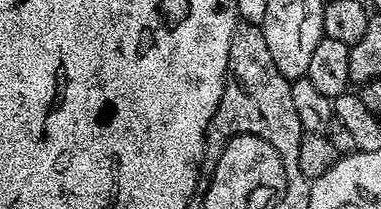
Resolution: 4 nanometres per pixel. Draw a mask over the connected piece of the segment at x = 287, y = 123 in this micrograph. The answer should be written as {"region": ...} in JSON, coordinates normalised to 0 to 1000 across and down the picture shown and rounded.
{"region":[[[627,105],[625,134],[609,158],[609,215],[598,215],[598,330],[588,445],[577,464],[577,502],[541,622],[541,722],[530,737],[533,842],[556,837],[596,665],[619,641],[669,641],[672,656],[688,656],[709,679],[743,761],[753,880],[764,900],[806,890],[808,861],[798,847],[798,828],[787,828],[787,675],[798,632],[787,598],[787,560],[766,488],[761,407],[764,383],[751,378],[745,349],[735,349],[735,330],[724,330],[724,292],[714,292],[714,254],[703,254],[703,196],[693,196],[685,124]]]}

